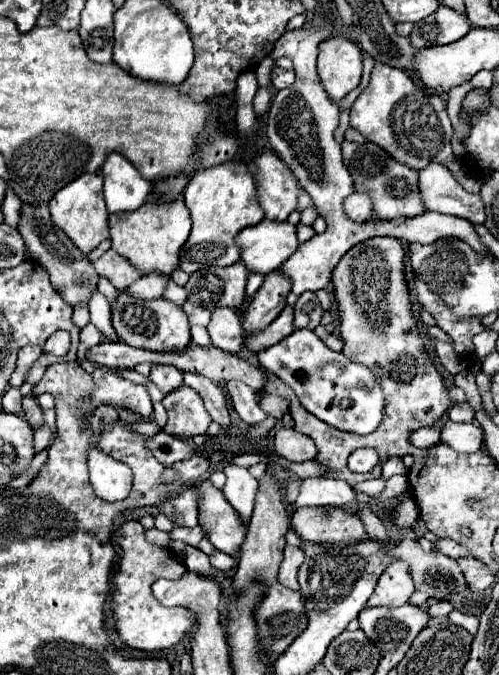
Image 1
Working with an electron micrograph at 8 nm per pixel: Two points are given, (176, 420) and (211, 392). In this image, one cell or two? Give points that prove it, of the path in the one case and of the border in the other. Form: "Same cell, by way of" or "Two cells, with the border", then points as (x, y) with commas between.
Two cells, with the border (184, 384), (187, 385), (187, 387), (191, 387), (191, 389), (194, 389), (200, 395), (200, 398), (203, 400), (205, 409), (211, 416), (212, 421)

